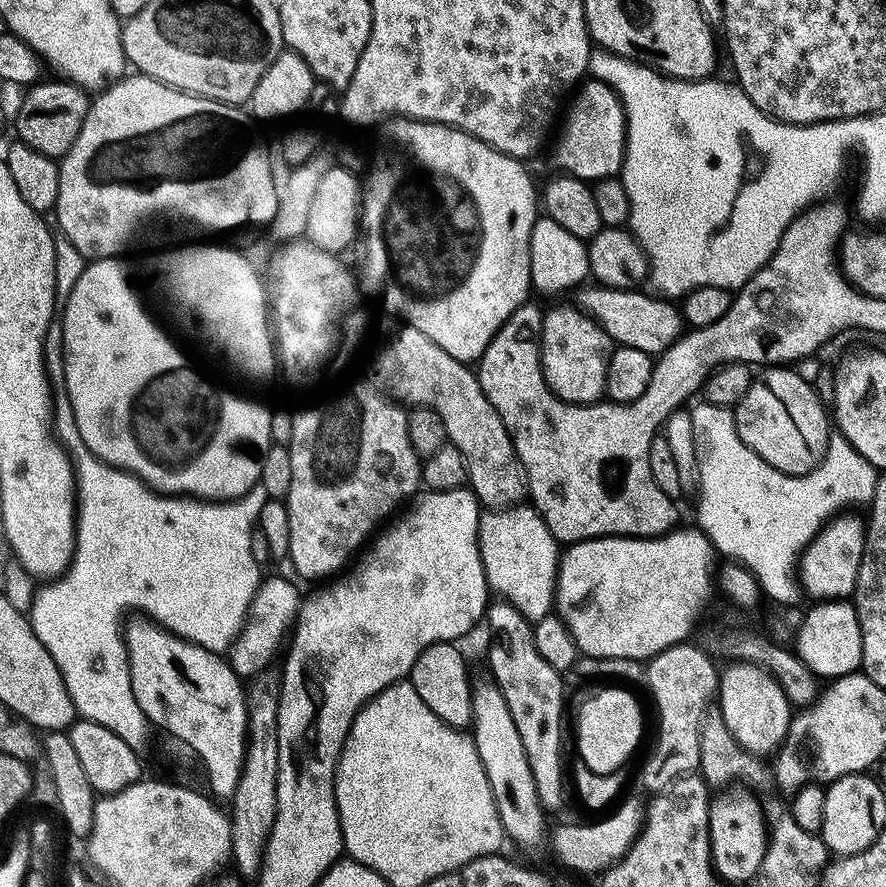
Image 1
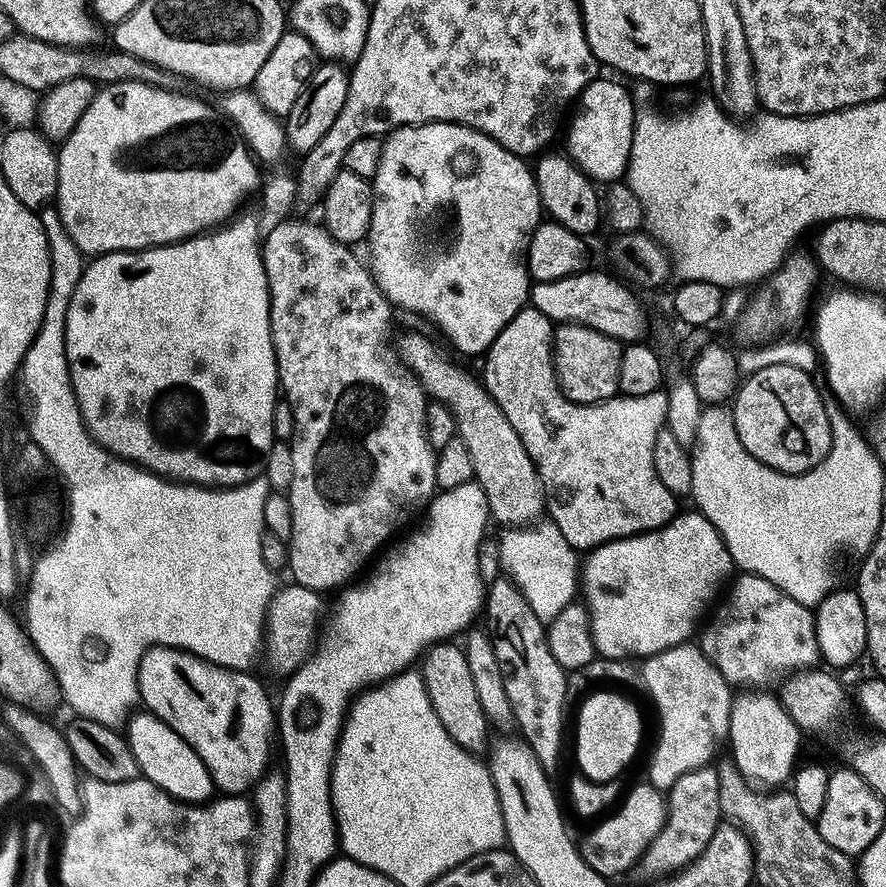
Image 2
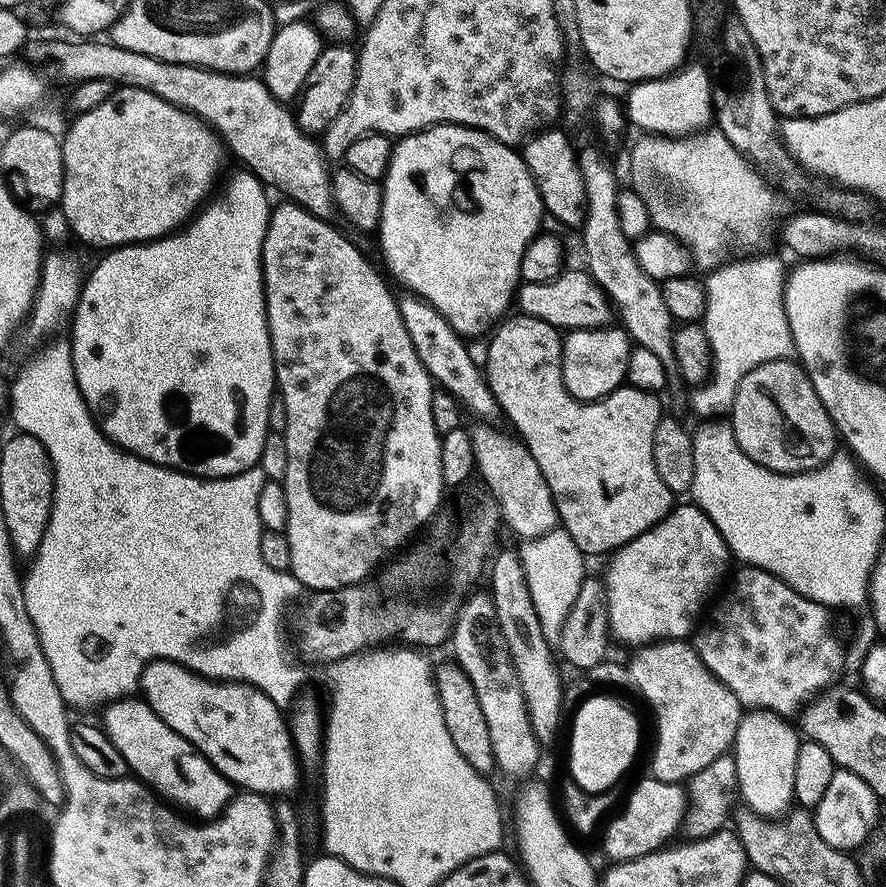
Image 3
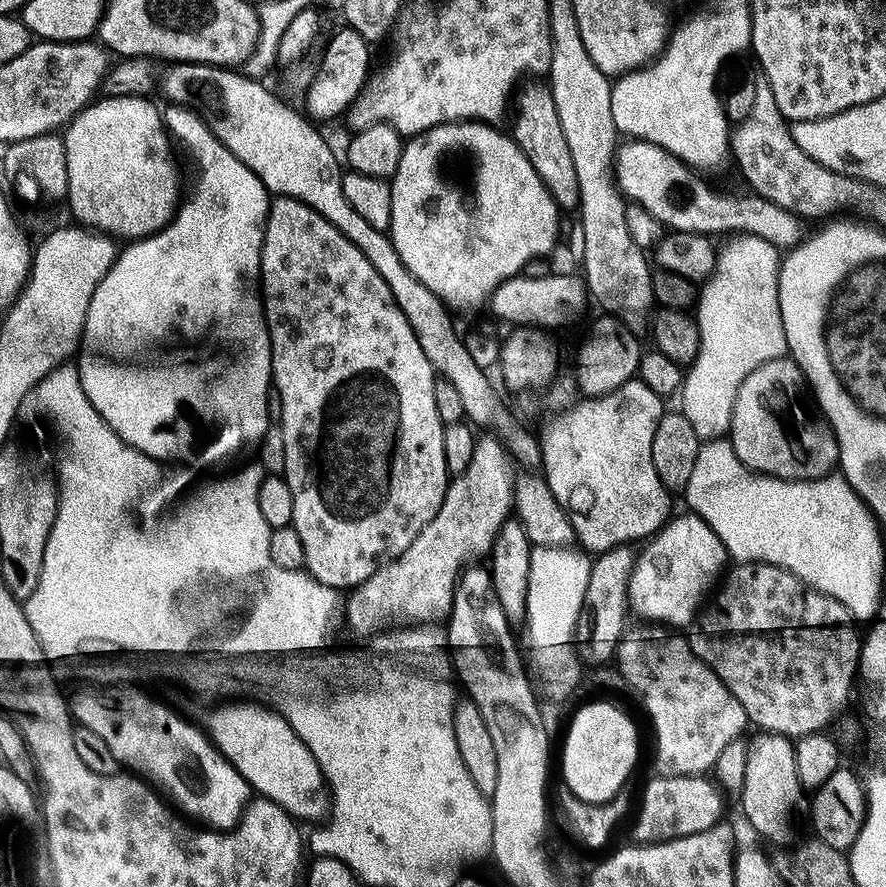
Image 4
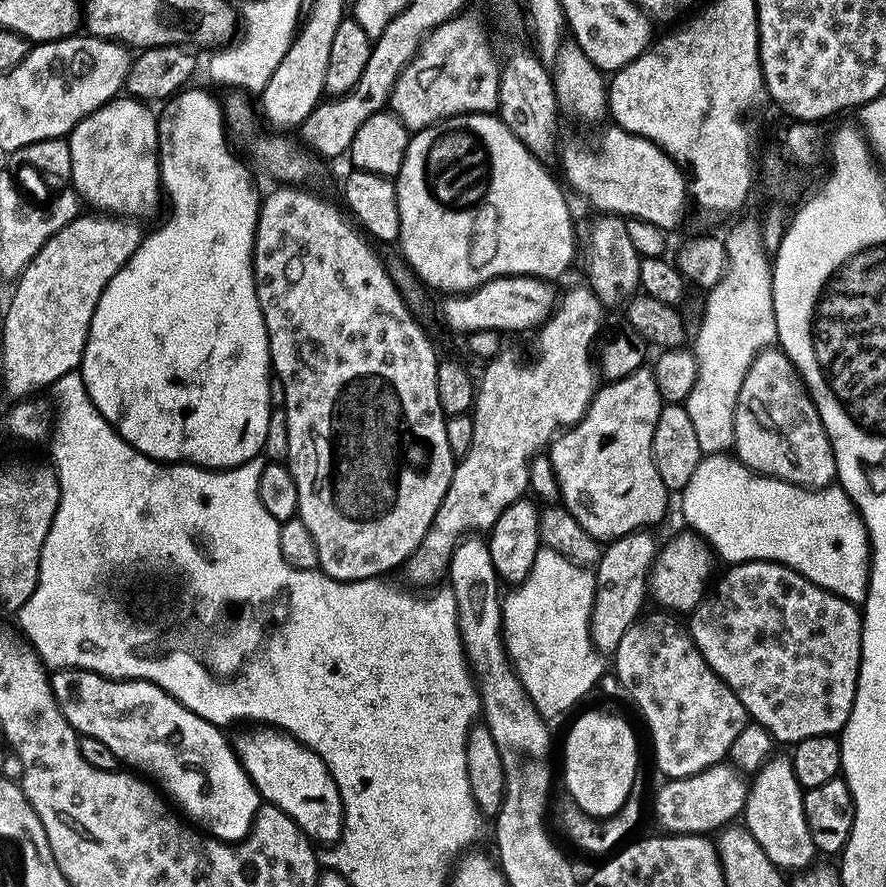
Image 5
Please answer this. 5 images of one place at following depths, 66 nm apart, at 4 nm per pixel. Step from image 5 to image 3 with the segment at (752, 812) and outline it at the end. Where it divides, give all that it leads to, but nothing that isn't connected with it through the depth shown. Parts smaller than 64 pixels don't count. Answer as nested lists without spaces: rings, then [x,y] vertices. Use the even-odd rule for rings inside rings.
[[[748,710],[741,715],[736,731],[734,755],[736,757],[736,786],[741,801],[752,812],[769,818],[783,818],[794,804],[794,762],[798,759],[798,746],[802,743],[797,729],[776,712]]]

